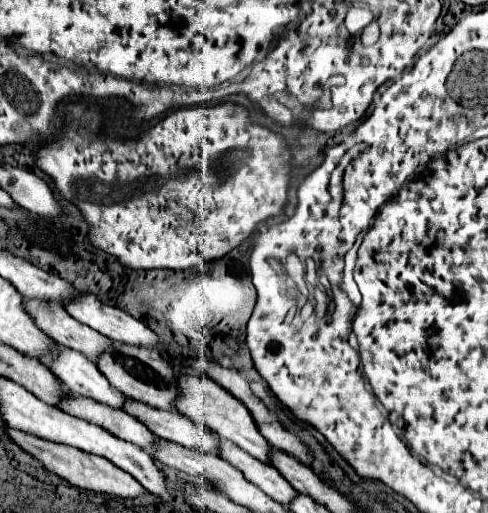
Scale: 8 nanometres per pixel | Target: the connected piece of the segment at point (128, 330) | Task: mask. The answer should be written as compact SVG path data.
M78 295L78 299L74 299L74 303L70 303L66 311L76 321L92 327L94 331L114 341L144 347L154 347L160 343L160 337L152 329L148 329L126 311L104 305L96 295Z

